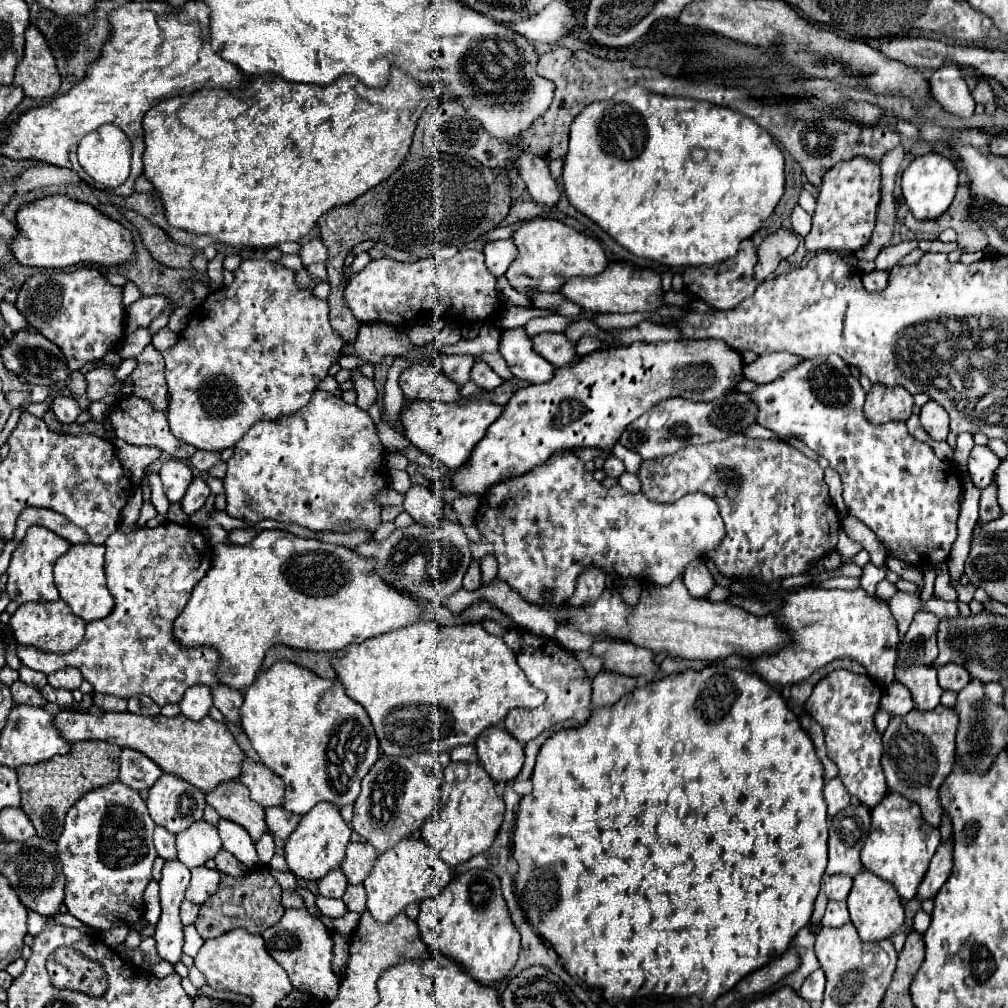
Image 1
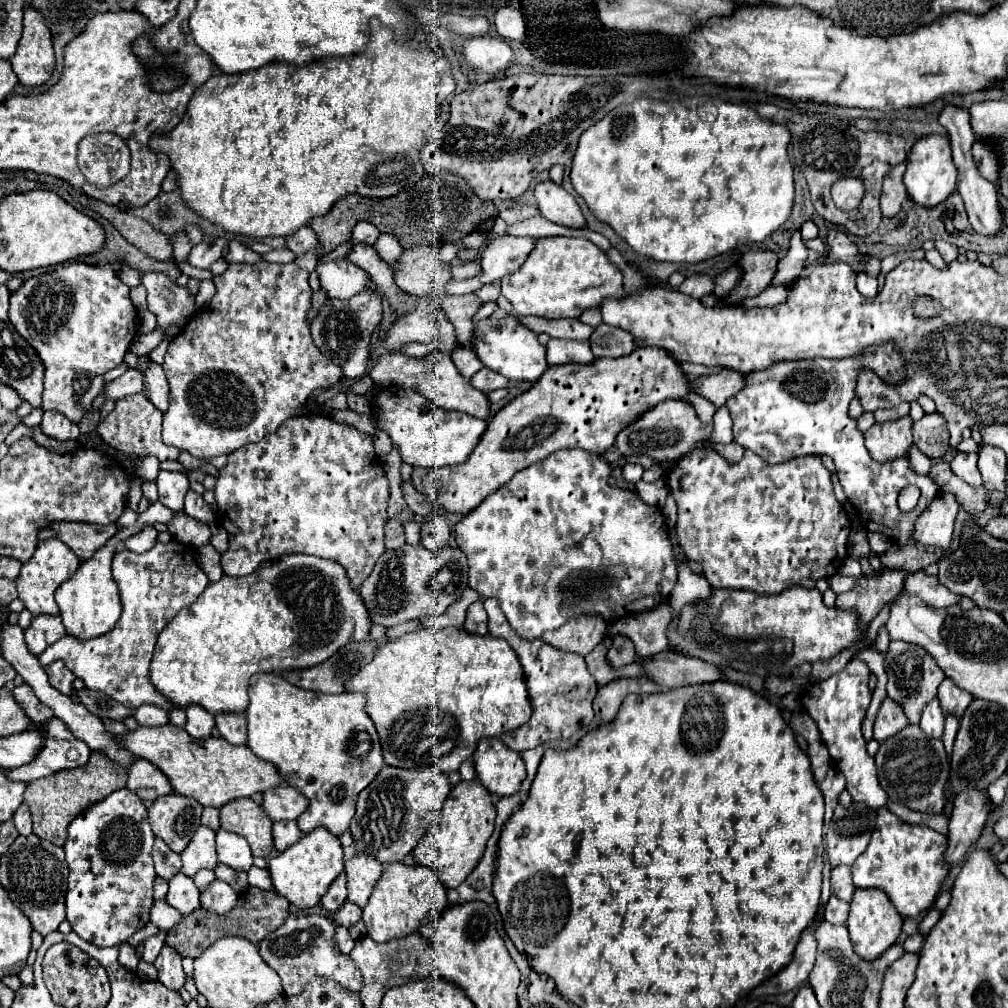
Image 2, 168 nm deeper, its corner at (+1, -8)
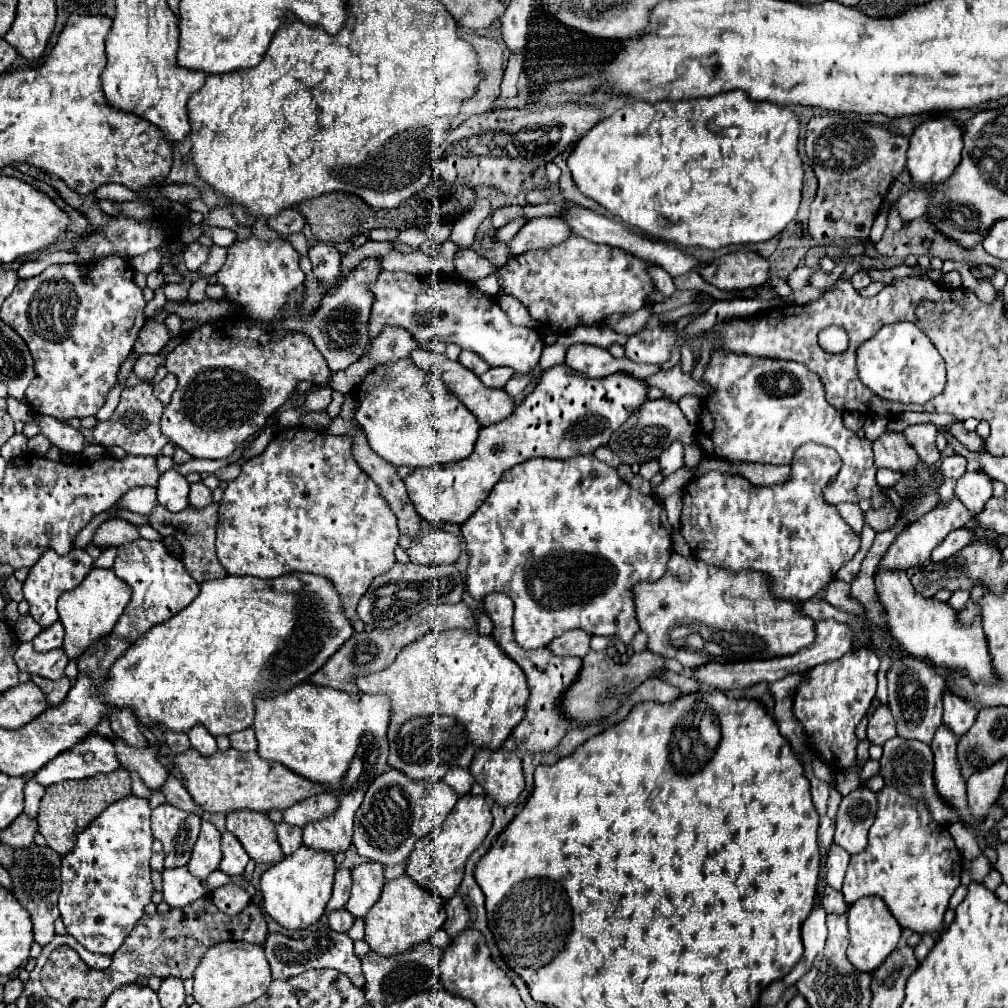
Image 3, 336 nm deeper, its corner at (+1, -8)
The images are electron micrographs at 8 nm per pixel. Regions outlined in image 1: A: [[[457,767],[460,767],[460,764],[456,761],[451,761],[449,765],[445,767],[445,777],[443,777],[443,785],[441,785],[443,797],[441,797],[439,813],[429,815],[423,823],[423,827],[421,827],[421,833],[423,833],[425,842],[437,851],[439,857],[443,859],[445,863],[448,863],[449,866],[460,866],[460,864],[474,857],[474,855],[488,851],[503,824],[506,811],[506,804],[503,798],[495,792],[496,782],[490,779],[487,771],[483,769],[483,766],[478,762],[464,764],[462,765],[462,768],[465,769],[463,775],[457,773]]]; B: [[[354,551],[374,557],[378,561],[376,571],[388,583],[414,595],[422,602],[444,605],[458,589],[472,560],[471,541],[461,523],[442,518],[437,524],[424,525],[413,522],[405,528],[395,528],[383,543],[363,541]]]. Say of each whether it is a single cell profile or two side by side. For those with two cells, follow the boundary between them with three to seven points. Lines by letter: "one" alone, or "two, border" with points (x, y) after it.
A: one
B: one

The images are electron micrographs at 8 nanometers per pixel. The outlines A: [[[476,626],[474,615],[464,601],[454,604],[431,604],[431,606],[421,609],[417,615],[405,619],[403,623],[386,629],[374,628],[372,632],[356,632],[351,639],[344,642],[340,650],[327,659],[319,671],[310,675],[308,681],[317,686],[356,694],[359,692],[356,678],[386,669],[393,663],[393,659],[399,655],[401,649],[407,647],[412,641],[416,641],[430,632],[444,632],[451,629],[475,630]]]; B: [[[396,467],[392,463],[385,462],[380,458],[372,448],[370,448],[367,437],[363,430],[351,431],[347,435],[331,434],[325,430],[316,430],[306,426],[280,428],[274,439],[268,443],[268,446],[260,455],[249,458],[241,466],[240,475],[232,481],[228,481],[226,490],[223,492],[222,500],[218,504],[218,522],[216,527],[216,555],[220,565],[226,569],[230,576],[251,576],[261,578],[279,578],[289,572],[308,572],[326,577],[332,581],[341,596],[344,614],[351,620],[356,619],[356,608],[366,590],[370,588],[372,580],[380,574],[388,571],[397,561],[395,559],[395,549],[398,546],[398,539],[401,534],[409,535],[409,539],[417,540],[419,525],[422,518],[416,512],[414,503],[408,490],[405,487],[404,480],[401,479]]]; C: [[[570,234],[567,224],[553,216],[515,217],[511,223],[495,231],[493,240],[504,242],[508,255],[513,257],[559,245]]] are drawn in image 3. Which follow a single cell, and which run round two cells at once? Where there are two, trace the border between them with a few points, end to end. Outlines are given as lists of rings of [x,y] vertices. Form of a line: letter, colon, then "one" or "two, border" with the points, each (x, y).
A: one
B: two, border (349, 434), (355, 462), (375, 483), (388, 503), (397, 519), (400, 534)
C: two, border (529, 218), (508, 241), (504, 242)

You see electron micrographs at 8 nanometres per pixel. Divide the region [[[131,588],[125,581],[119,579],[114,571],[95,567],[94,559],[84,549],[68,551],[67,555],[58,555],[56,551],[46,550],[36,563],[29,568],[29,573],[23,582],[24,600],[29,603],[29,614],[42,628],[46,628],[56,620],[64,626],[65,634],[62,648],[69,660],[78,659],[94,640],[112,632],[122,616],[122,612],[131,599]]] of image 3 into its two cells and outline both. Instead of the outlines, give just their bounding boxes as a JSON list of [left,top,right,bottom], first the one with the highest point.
[[23,549,95,628],[57,566,131,660]]

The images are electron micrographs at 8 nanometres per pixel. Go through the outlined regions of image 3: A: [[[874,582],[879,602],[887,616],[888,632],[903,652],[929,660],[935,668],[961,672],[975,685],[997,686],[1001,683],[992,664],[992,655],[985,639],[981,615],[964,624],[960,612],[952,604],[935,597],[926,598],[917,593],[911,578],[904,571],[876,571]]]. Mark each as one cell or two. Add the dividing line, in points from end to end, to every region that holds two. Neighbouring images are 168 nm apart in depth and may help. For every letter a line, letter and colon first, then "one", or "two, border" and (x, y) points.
A: one

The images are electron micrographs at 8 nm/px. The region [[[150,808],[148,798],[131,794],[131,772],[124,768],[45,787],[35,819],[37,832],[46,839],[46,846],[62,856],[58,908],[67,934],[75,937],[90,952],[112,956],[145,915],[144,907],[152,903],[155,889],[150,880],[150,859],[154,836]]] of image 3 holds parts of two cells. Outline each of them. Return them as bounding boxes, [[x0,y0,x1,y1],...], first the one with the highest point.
[[35,768,131,856],[58,794,155,956]]

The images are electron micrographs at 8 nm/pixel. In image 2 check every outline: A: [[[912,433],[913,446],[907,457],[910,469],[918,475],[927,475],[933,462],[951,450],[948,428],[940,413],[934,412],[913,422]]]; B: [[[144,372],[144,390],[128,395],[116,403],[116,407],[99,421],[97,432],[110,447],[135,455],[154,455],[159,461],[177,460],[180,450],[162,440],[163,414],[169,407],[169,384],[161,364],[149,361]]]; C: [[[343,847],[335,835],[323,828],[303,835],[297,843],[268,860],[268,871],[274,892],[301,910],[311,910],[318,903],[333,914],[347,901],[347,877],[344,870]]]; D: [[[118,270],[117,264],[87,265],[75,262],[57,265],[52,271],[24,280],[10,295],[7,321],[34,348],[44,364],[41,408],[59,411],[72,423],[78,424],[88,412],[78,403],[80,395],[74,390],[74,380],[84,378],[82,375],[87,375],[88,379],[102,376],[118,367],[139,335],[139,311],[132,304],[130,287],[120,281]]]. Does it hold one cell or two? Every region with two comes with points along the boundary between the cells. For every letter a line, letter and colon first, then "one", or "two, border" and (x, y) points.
A: two, border (913, 446), (923, 452), (933, 461)
B: two, border (143, 392), (152, 403), (163, 413)
C: two, border (342, 871), (321, 896), (321, 903)
D: one

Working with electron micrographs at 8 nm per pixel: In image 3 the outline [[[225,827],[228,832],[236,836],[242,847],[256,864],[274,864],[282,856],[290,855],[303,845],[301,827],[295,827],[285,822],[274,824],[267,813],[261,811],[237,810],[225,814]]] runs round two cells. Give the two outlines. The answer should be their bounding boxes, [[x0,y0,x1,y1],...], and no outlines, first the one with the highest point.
[[225,810,282,864],[275,822,303,856]]

